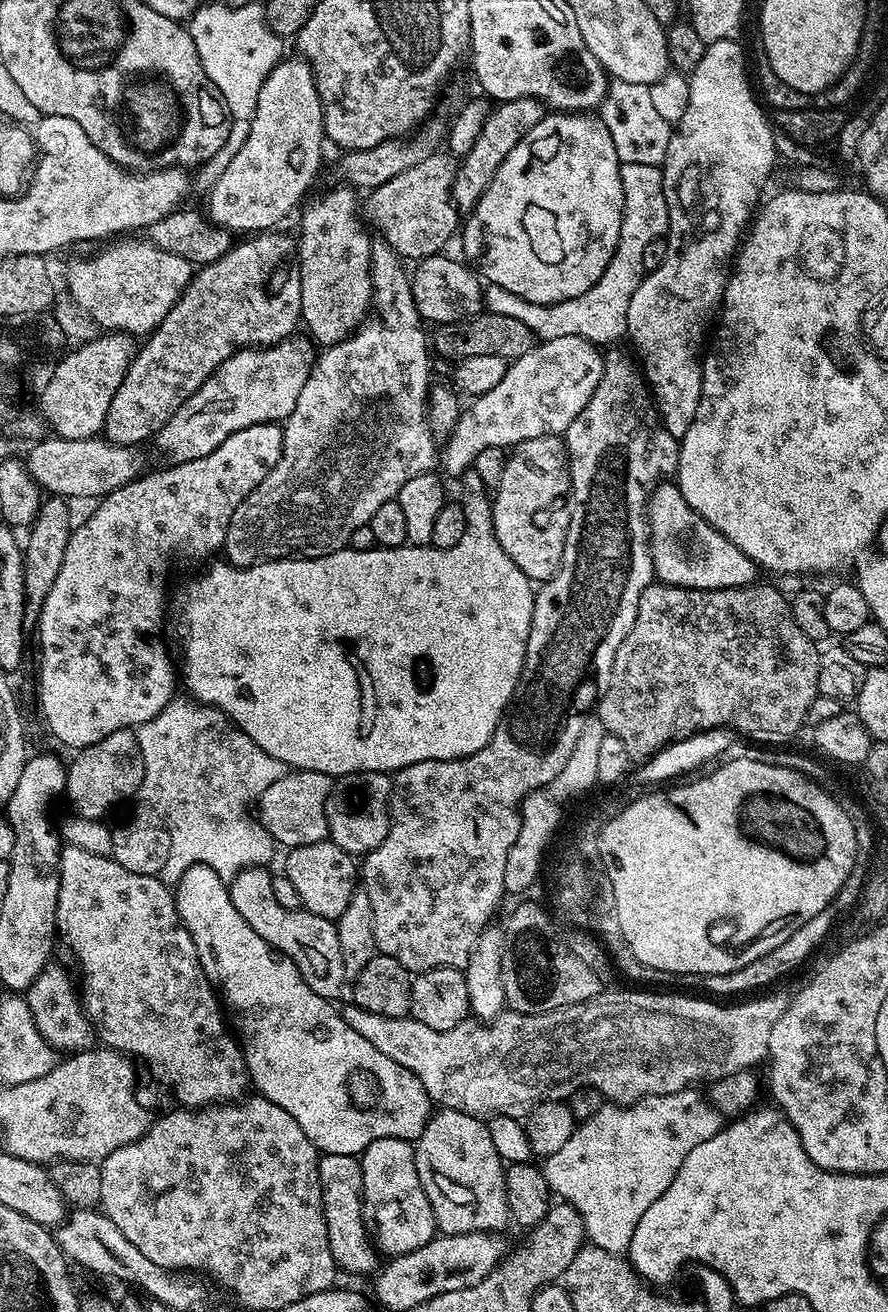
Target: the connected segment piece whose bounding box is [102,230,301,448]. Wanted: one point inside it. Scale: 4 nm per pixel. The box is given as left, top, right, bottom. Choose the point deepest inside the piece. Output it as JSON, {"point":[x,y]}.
{"point":[251,297]}

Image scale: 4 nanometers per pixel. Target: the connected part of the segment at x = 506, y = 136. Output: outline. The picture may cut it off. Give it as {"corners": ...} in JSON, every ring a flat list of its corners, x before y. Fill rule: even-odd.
{"corners":[[534,98,502,100,489,111,482,130,474,138,474,144,459,161,452,183,452,201,461,213,467,214,472,211,482,198,486,186,490,186,492,175,498,170,498,166,502,166,506,154,510,154,510,150,514,150,514,146,518,146,518,142,522,142,522,138,526,138,526,134,530,134,534,126,538,126,544,115,546,115,544,105]]}

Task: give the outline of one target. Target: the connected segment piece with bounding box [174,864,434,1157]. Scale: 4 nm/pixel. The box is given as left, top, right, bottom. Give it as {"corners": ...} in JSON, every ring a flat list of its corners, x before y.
{"corners":[[195,864,175,884,174,895,178,914,198,950,202,970,226,1009,244,1054,251,1087,274,1102,274,1106,282,1106,321,1153,359,1157,366,1146,378,1142,378,1138,415,1142,434,1111,434,1101,426,1094,422,1082,418,1082,406,1066,398,1066,398,1062,370,1046,362,1034,345,1022,338,1008,336,1012,337,1005,333,1001,314,994,314,990,306,986,302,974,298,974,298,966,294,966,286,954,270,947,250,930,246,918,242,918,242,914,234,910,234,902,230,902,226,881,218,878,210,866]]}

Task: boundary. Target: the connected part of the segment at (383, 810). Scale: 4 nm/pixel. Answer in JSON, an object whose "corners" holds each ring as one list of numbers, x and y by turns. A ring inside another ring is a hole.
{"corners":[[352,772,339,777,328,793,328,839,354,858,375,850,392,825,393,791,394,780,387,772]]}

